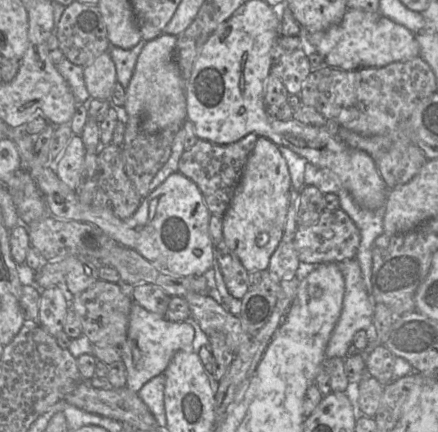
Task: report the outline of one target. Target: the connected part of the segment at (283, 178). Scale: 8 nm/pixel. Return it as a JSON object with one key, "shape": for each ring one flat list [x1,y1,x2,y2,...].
{"shape":[[258,137,222,217,223,240,248,272,268,270,270,258,283,237,290,191,291,177,279,147,266,137]]}

